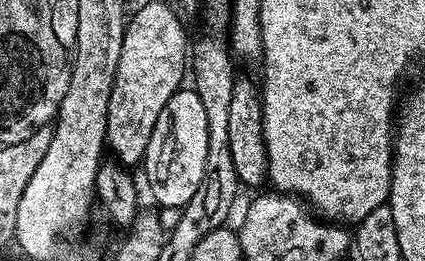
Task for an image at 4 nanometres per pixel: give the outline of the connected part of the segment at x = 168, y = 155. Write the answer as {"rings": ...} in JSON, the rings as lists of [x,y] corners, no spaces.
{"rings":[[[192,88],[176,90],[171,100],[167,100],[167,108],[159,112],[159,120],[155,120],[155,132],[151,132],[151,144],[147,144],[143,163],[156,205],[183,207],[188,204],[205,178],[206,164],[207,111],[203,109],[203,100],[199,100]]]}

